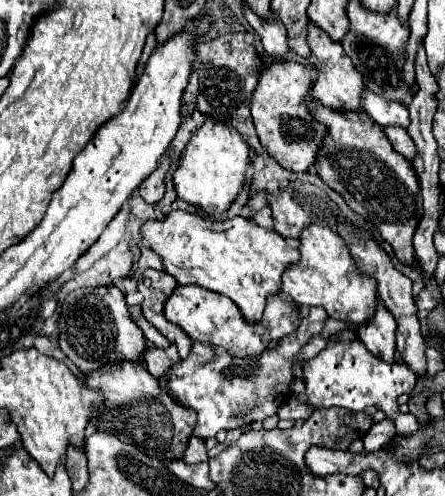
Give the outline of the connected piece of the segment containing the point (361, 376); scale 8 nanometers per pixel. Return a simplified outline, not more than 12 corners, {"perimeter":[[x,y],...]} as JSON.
{"perimeter":[[359,340],[329,342],[303,364],[313,408],[385,412],[397,434],[419,422],[397,398],[415,388],[405,362]]}

